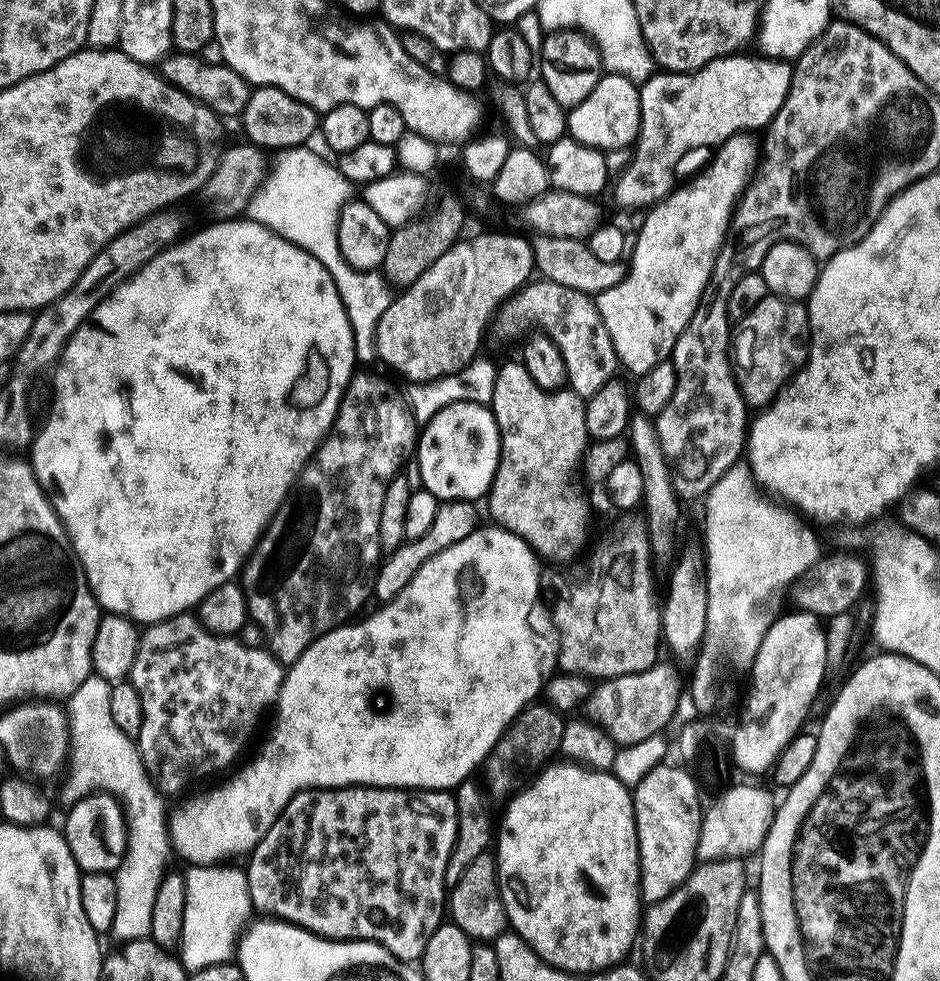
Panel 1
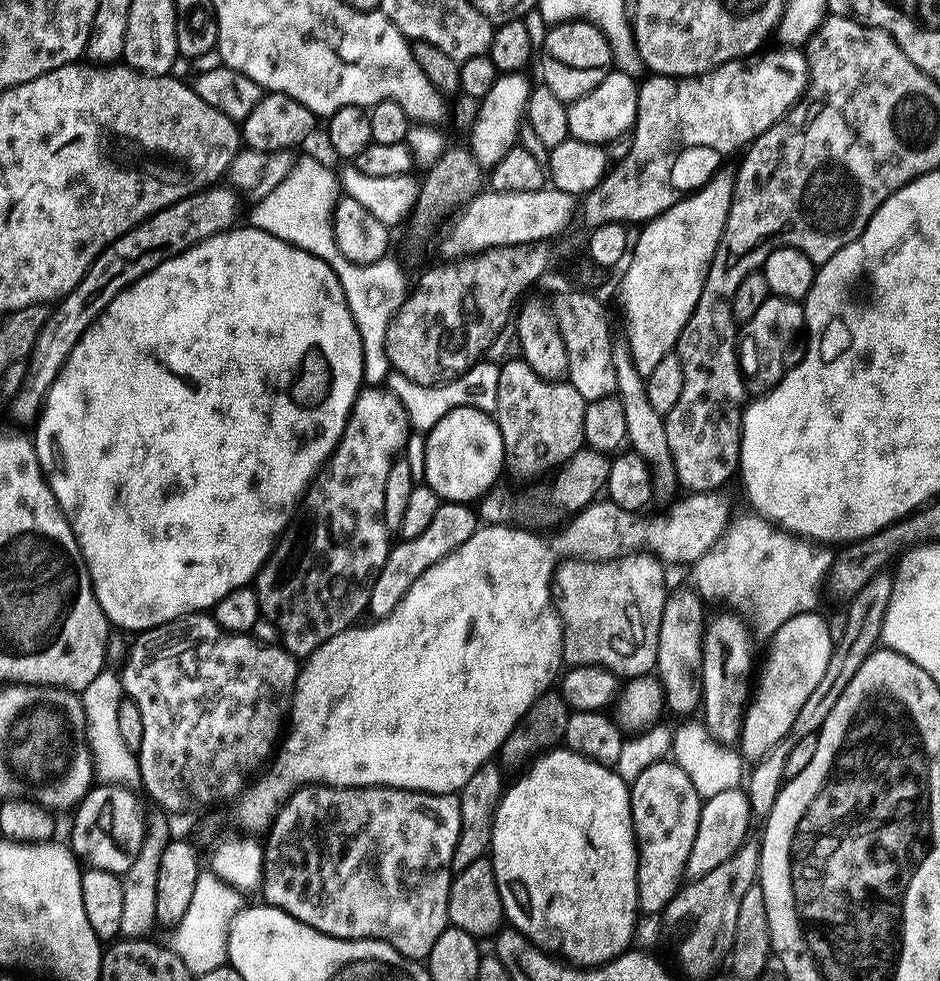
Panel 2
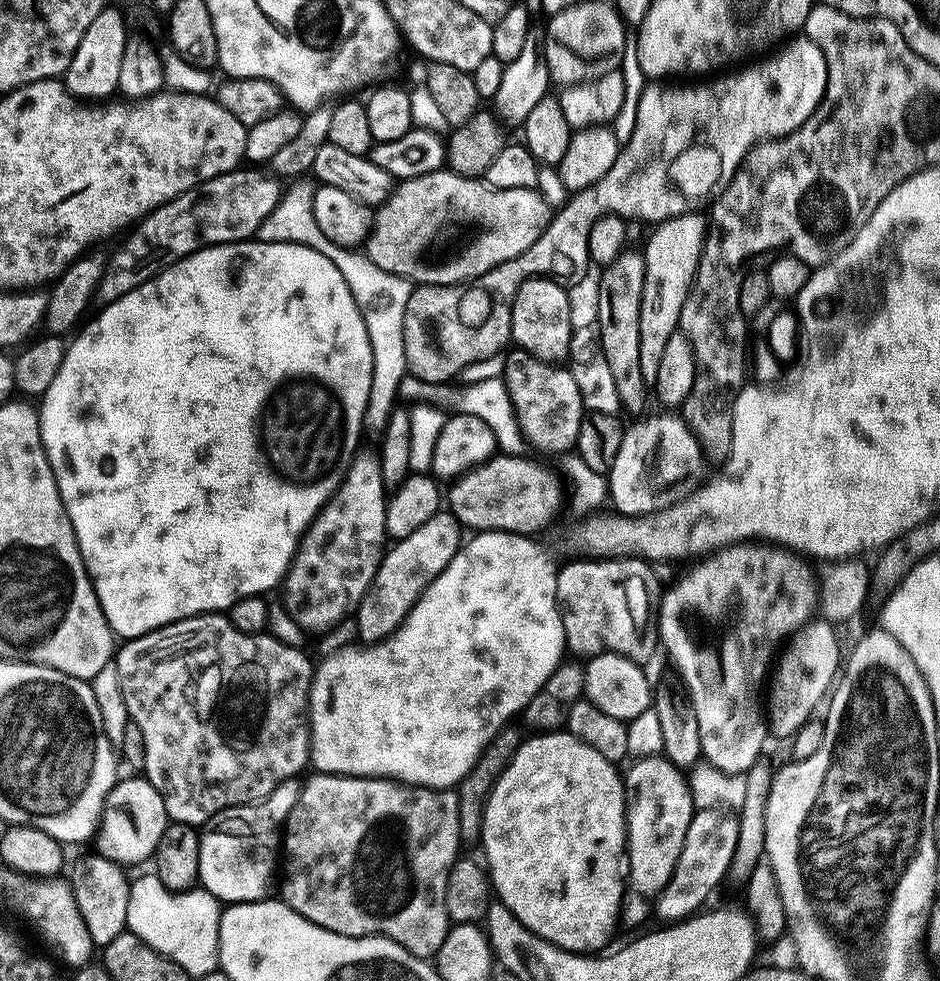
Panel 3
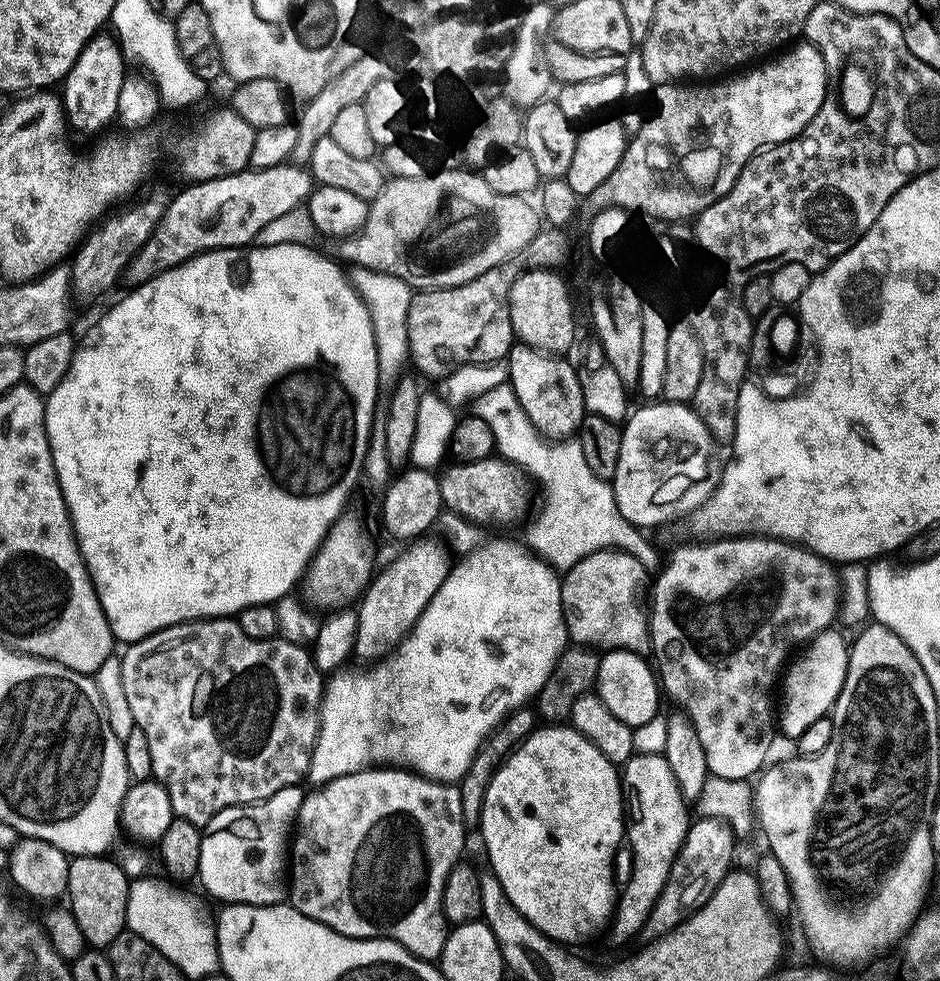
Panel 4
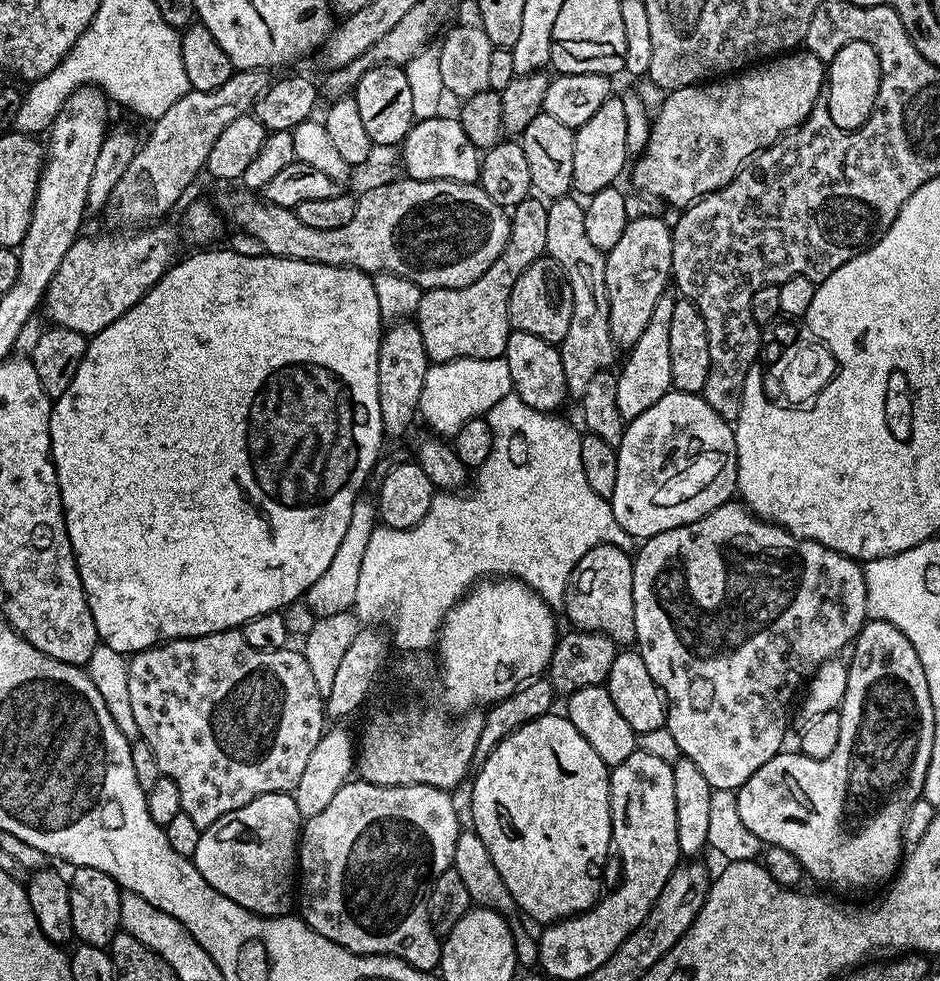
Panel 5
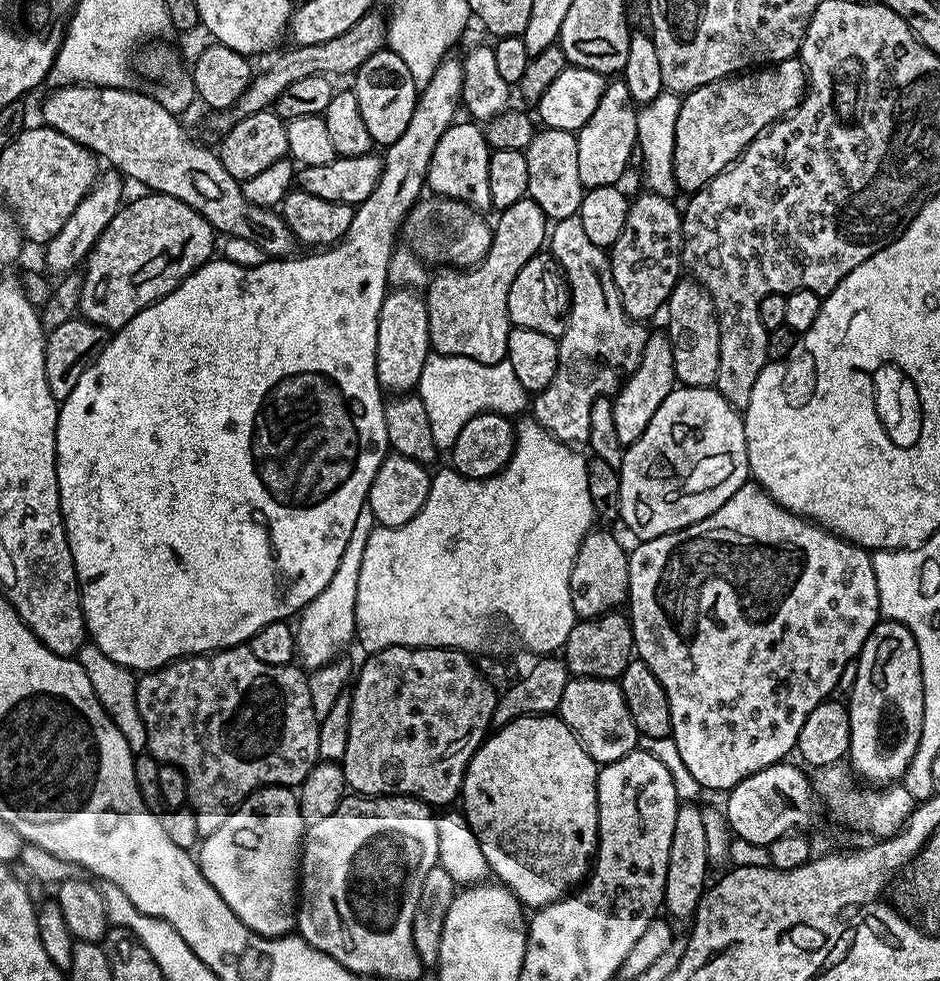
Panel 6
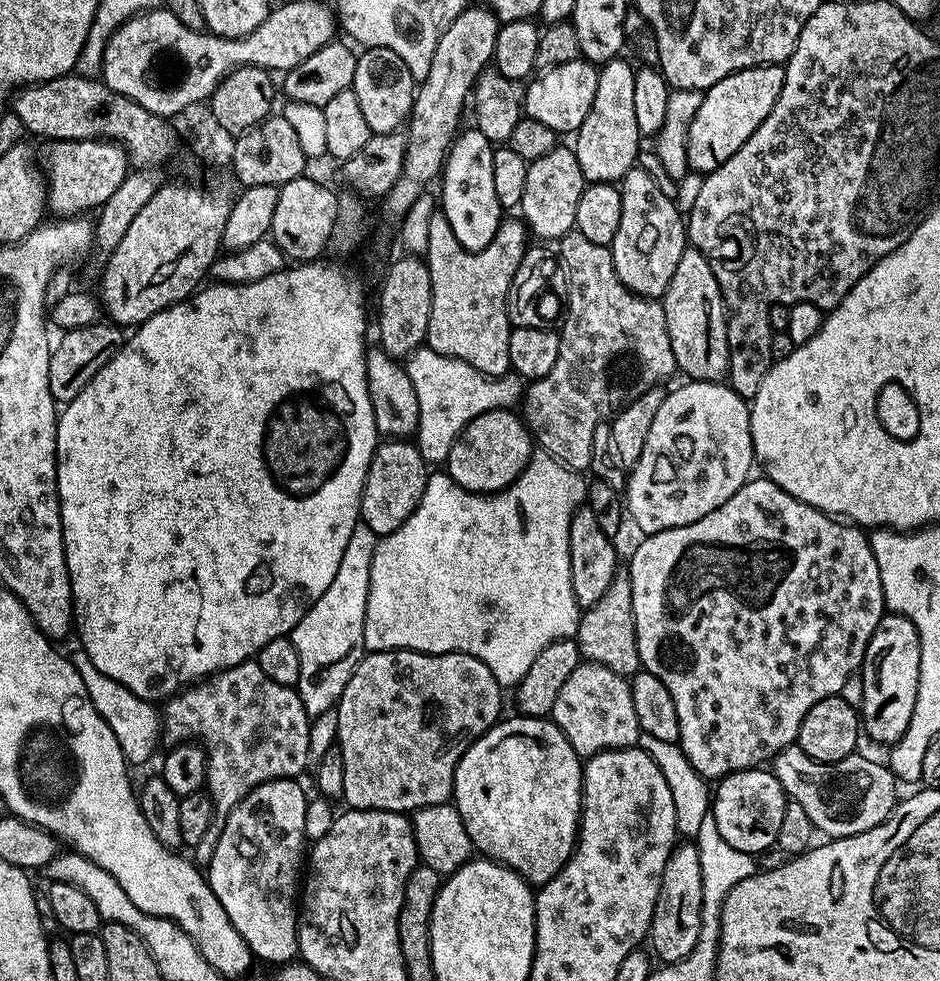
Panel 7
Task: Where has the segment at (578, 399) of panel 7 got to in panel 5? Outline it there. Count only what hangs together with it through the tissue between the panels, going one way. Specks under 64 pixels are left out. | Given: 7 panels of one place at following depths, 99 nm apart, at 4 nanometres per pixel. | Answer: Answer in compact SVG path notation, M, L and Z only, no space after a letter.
M575 195L555 197L546 214L547 255L564 272L572 291L572 317L566 338L558 345L562 370L566 370L566 386L573 397L583 396L590 380L600 372L609 371L617 363L618 345L610 334L610 304L606 294L605 253L590 243L586 235L584 204Z

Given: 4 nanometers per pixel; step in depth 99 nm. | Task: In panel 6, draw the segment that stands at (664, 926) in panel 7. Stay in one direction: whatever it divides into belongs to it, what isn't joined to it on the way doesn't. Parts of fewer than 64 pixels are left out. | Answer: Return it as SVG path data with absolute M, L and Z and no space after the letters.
M684 802L677 807L676 817L674 818L674 838L670 838L670 862L666 866L666 886L664 887L664 903L662 908L665 913L669 912L667 915L673 921L691 921L692 917L696 914L696 907L700 905L700 899L704 897L706 891L704 879L708 876L710 861L706 854L706 829L702 823L702 811L699 807L695 808L696 806L695 803Z

